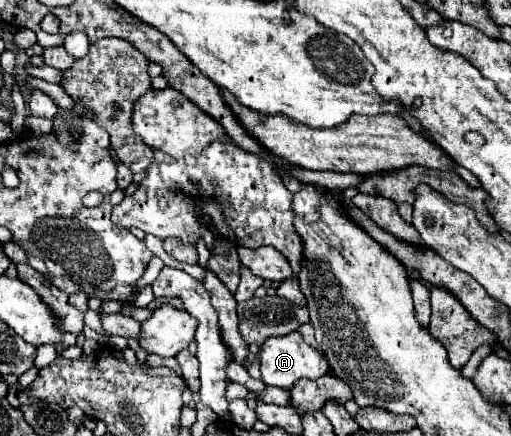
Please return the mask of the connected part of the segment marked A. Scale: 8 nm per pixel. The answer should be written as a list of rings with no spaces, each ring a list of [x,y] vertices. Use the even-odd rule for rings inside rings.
[[[299,332],[269,338],[261,346],[261,380],[267,386],[277,386],[277,388],[291,390],[297,380],[301,380],[301,378],[317,380],[317,378],[325,376],[327,372],[329,372],[329,366],[327,366],[327,360],[323,358],[323,354],[319,354],[317,348],[305,344],[303,336]]]

